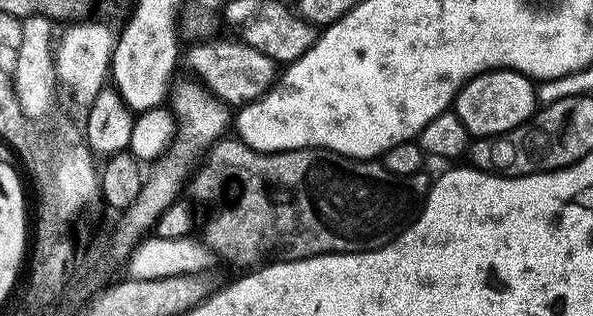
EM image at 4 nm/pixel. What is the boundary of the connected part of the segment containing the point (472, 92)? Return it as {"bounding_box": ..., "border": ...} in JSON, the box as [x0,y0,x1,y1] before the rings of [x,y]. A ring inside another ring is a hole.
{"bounding_box":[451,68,538,138],"border":[[[497,68],[493,72],[484,72],[471,78],[459,89],[457,98],[451,105],[459,122],[463,122],[473,138],[498,136],[507,130],[515,130],[520,124],[530,123],[538,107],[534,81],[511,68]]]}

